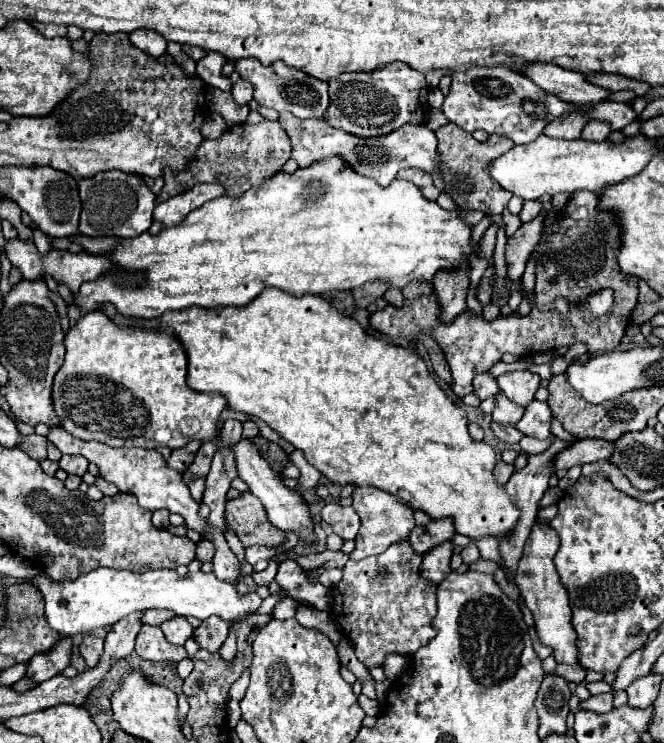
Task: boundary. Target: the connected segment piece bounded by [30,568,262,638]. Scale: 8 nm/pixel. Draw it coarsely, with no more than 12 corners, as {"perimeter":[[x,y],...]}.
{"perimeter":[[96,568],[40,572],[48,628],[88,636],[134,610],[226,622],[256,612],[256,592],[212,572]]}

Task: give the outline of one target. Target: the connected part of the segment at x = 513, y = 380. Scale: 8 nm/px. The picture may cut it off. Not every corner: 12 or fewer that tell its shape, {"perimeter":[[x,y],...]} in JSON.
{"perimeter":[[528,370],[498,376],[500,392],[526,408],[540,376]]}

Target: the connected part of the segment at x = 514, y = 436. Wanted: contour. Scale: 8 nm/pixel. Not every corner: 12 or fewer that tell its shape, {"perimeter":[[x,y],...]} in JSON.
{"perimeter":[[492,424],[496,438],[518,444],[522,434],[514,426]]}

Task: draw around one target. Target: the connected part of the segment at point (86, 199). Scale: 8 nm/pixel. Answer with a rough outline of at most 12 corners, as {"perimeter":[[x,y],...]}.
{"perimeter":[[138,174],[78,182],[80,234],[134,238],[156,196]]}

